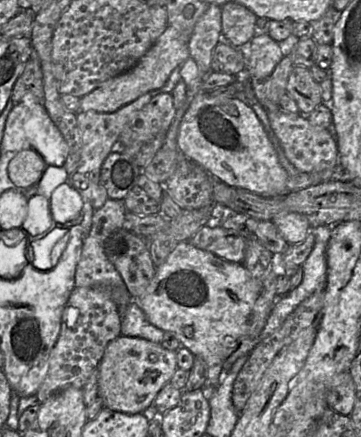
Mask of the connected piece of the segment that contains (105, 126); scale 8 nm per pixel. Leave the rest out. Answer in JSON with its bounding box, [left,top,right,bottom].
[72,93,151,210]

